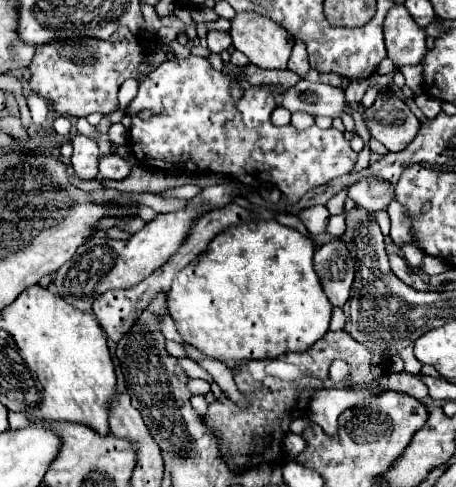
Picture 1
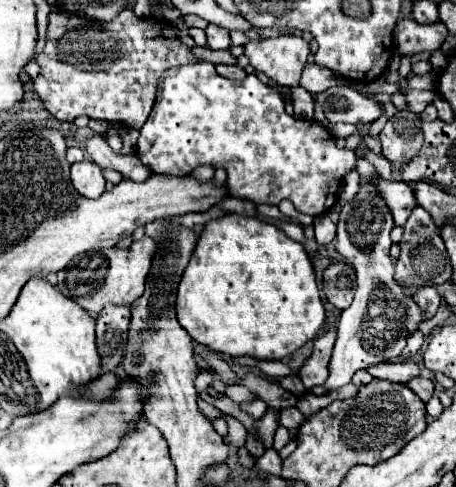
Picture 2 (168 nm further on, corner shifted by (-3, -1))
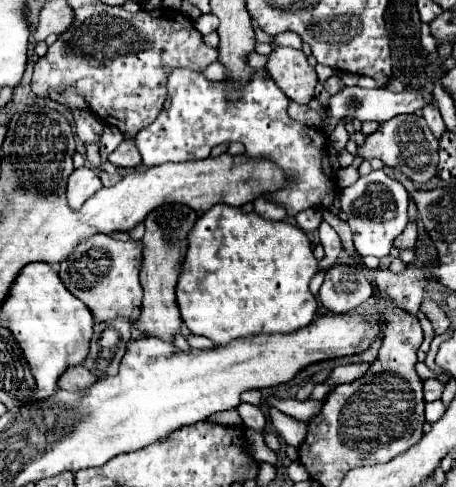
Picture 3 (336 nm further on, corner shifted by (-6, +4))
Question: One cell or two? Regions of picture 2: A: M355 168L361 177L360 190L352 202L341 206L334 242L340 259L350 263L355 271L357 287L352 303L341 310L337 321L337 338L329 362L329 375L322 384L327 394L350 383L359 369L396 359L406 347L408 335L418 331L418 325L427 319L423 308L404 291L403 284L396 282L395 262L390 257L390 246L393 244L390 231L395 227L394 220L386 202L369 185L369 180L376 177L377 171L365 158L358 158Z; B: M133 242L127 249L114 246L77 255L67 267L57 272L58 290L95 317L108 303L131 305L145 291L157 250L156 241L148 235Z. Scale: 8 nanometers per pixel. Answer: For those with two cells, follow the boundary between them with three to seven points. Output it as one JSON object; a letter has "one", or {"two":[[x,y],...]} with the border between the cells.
{"A":"one","B":"one"}

